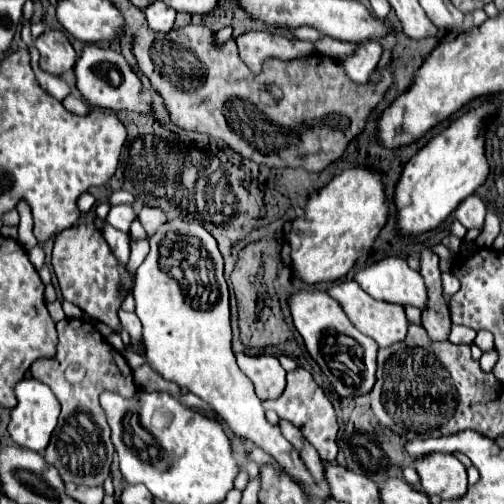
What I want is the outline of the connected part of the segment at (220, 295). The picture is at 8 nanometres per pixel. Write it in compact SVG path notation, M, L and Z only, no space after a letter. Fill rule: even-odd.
M188 223L188 235L182 235L180 231L184 231L182 225L162 225L158 233L150 237L150 253L136 271L132 295L136 301L136 315L144 325L146 363L164 379L186 387L208 403L212 411L228 423L234 435L252 441L272 455L284 473L296 479L308 501L330 499L330 493L324 491L304 467L300 453L282 437L280 427L264 417L264 407L254 393L252 381L236 363L232 351L230 293L216 239L200 223L192 223L192 229ZM188 301L196 301L196 307Z

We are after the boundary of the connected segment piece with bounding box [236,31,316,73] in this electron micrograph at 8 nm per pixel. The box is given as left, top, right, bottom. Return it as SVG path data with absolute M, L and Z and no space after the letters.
M250 31L244 33L236 39L238 51L242 61L258 73L262 67L262 61L268 57L276 59L296 59L296 57L306 57L312 55L316 49L310 41L300 41L300 39L288 39L278 33L268 33L268 31Z

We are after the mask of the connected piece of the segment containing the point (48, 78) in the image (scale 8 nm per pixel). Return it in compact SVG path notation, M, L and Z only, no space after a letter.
M32 51L34 59L32 59L32 69L36 73L36 79L38 83L42 85L42 89L46 89L50 95L54 95L58 101L62 101L64 97L68 97L68 93L72 93L68 81L64 77L54 77L54 75L46 75L44 71L40 73L40 67L38 67L38 55L36 51Z

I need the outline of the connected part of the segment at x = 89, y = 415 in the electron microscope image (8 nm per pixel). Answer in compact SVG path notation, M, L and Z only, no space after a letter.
M62 319L56 329L60 339L56 357L38 359L30 367L30 373L34 371L34 379L46 383L62 405L56 431L44 451L44 459L60 471L64 483L102 487L110 475L114 445L110 441L110 427L98 397L102 391L112 391L126 399L132 397L136 393L132 367L108 341L104 341L102 333L92 323L84 319Z

